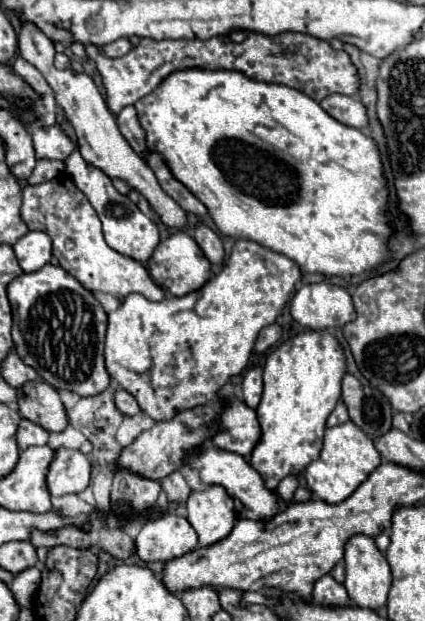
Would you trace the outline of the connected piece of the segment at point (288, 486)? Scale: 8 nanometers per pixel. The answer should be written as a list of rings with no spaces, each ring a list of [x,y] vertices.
[[[287,475],[287,477],[279,483],[279,487],[277,487],[277,495],[279,495],[283,501],[291,501],[291,499],[293,499],[293,493],[295,493],[297,487],[299,487],[297,477]]]

